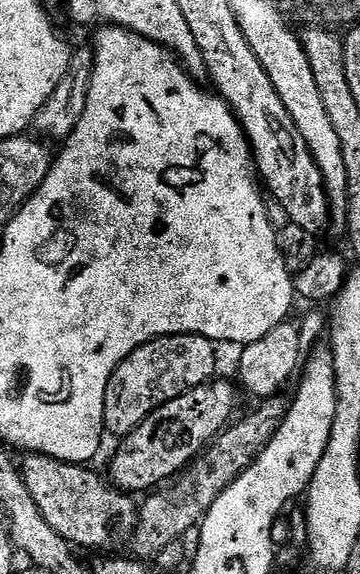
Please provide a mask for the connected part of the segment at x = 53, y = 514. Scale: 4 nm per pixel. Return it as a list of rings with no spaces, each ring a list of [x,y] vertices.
[[[29,453],[23,460],[20,471],[40,514],[71,546],[110,548],[113,544],[126,544],[133,537],[139,515],[139,505],[134,504],[133,495],[115,488],[104,478],[103,481],[90,471],[92,469],[83,465],[64,463],[38,453]]]

